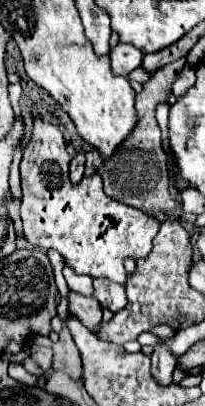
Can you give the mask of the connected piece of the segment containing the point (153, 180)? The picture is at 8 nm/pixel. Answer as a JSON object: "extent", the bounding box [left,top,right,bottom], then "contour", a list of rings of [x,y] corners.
{"extent":[100,58,186,214],"contour":[[[180,58],[176,62],[166,64],[158,72],[152,74],[152,78],[142,86],[142,92],[136,96],[136,112],[138,112],[138,126],[134,132],[128,136],[128,140],[110,156],[110,160],[104,162],[100,168],[100,176],[104,180],[104,192],[128,206],[134,206],[142,212],[156,214],[164,212],[168,214],[170,210],[176,208],[176,200],[170,194],[168,188],[168,160],[166,152],[162,148],[162,134],[156,132],[156,106],[162,102],[168,102],[168,96],[172,92],[172,84],[178,78],[186,64],[186,58]]]}

